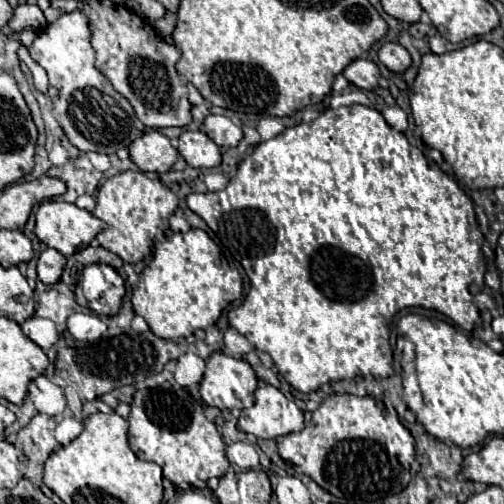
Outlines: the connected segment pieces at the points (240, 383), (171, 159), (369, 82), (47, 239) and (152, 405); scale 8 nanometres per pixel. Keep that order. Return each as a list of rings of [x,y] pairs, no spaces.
[[[221,351],[213,353],[207,359],[207,371],[201,381],[201,397],[207,406],[219,409],[247,409],[255,401],[253,395],[255,389],[257,389],[257,377],[245,359],[235,359]]]
[[[147,131],[129,145],[129,157],[141,171],[165,173],[179,157],[177,149],[159,131]]]
[[[361,57],[361,59],[355,59],[351,65],[345,67],[343,71],[345,79],[349,83],[353,83],[355,87],[359,89],[365,89],[365,91],[371,91],[377,87],[377,81],[379,81],[379,69],[377,65],[367,59],[367,57]]]
[[[43,201],[35,213],[35,235],[39,237],[41,243],[47,247],[57,249],[61,255],[69,257],[81,249],[85,249],[99,231],[103,231],[107,225],[97,219],[93,213],[79,209],[75,203],[65,203],[65,201]]]
[[[139,389],[133,395],[129,415],[129,447],[139,459],[161,465],[163,477],[173,485],[191,485],[197,479],[223,477],[229,471],[225,443],[215,425],[205,417],[203,407],[185,391]]]

